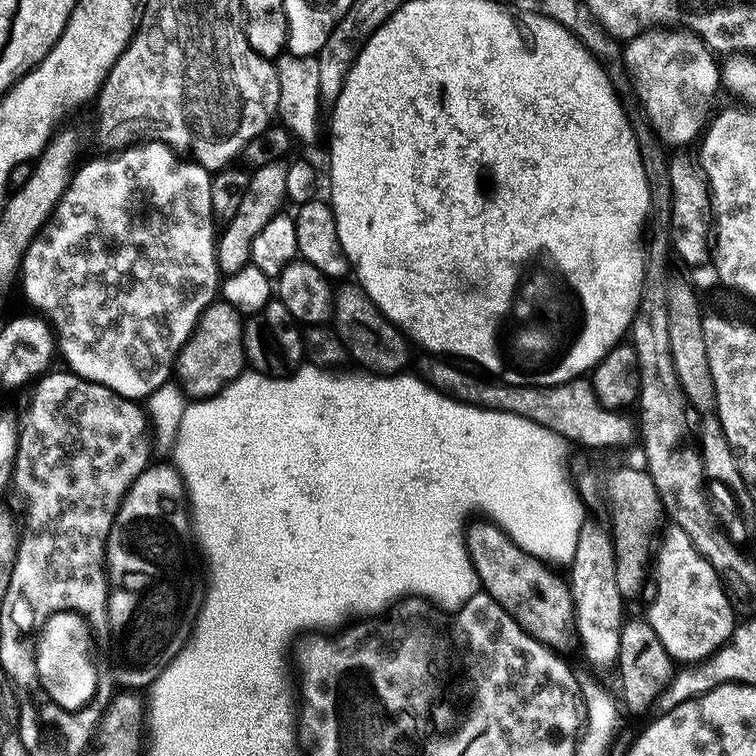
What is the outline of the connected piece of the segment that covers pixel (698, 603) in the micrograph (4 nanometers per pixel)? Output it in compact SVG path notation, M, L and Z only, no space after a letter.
M675 526L663 529L662 539L654 552L654 584L655 580L656 593L652 596L646 619L654 626L654 634L662 638L662 646L666 646L673 661L684 666L699 664L732 637L738 623L732 609L733 597L720 579L720 573L692 545L686 530Z

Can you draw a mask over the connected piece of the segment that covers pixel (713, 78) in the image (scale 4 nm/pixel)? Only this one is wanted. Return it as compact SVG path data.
M645 30L633 36L623 45L622 61L631 77L635 97L639 97L645 116L652 123L656 135L665 145L688 144L695 141L702 132L702 120L696 113L695 100L708 100L716 91L721 91L720 67L711 48L696 35L687 30Z

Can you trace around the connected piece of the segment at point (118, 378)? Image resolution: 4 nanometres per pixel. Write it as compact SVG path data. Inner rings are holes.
M144 142L139 146L117 151L109 160L92 160L89 164L81 163L73 171L68 181L68 189L62 194L52 217L40 229L26 250L22 265L22 284L24 296L33 304L35 311L52 325L54 339L59 352L69 369L83 380L98 382L127 400L143 401L163 384L169 383L174 372L176 355L196 329L196 320L204 313L204 307L213 303L218 296L218 269L216 267L216 242L218 228L212 218L210 186L213 173L207 168L187 158L178 158L166 144Z

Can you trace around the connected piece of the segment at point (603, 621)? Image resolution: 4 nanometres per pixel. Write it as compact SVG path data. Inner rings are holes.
M585 519L582 530L578 530L578 546L574 550L570 571L579 645L584 646L584 654L590 663L596 666L615 665L620 658L620 631L626 623L626 600L618 590L612 533L605 525L603 528L598 521Z

